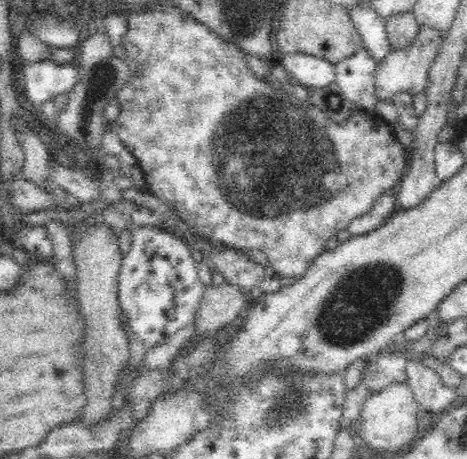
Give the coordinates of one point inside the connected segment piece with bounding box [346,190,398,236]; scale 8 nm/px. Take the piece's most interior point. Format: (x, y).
(386, 204)

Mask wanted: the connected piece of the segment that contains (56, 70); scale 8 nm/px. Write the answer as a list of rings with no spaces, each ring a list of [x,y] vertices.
[[[50,60],[26,64],[24,68],[24,92],[38,108],[46,100],[54,100],[56,96],[70,92],[76,80],[78,70],[74,70],[74,66],[54,64]]]

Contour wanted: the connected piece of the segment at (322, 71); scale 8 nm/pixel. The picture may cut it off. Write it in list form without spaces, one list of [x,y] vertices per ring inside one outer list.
[[[282,56],[276,62],[282,62],[288,76],[306,86],[306,88],[326,88],[330,84],[338,84],[336,64],[318,58],[318,56]]]

